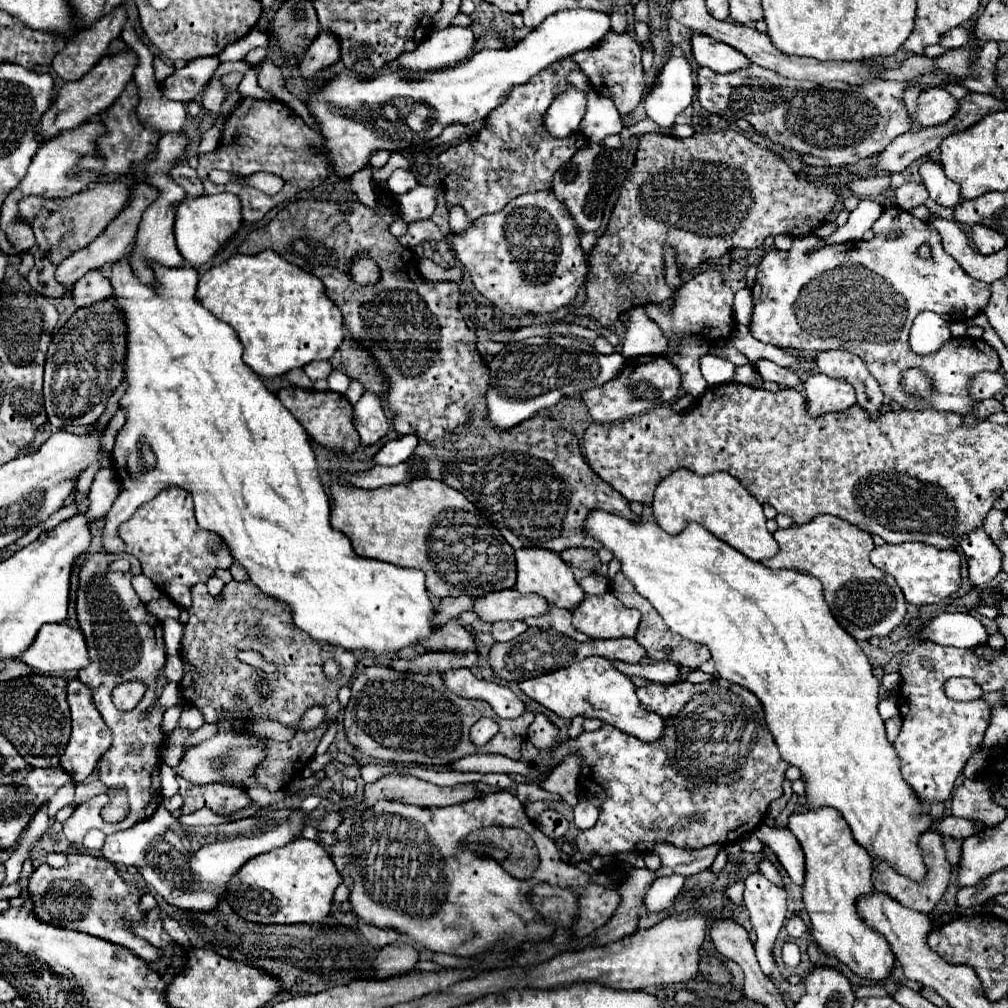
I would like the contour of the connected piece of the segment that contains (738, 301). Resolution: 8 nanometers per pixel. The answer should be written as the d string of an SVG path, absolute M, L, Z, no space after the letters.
M742 288L736 292L733 303L733 316L738 324L749 325L752 316L752 292L750 288Z

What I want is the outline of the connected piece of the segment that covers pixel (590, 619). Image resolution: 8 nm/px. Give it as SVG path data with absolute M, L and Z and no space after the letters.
M612 592L586 596L574 610L572 624L592 638L634 636L642 614L618 602Z

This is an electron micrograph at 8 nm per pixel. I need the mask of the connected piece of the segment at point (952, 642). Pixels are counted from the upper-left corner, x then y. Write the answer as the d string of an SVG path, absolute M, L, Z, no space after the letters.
M962 612L940 614L926 626L926 630L920 636L942 646L956 648L974 648L984 646L988 642L988 632L984 624L976 616Z

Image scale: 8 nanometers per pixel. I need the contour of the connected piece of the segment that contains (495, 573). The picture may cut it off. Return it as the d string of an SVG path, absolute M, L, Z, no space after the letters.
M418 478L418 480L410 480L406 484L396 484L396 486L380 486L374 490L364 490L364 488L356 488L356 486L342 486L338 482L334 482L330 486L330 494L332 494L332 512L330 512L330 524L334 530L346 534L352 542L352 548L358 556L366 556L366 558L376 558L376 560L384 560L396 566L406 566L406 568L420 568L426 574L426 586L430 588L430 594L438 596L438 598L446 598L446 596L460 596L460 594L468 594L468 596L484 596L488 592L496 592L496 590L504 590L504 588L514 588L516 584L516 562L514 562L514 550L512 546L500 536L498 528L494 524L490 524L488 520L484 520L480 516L480 510L458 490L450 488L444 482L432 480L432 478Z

